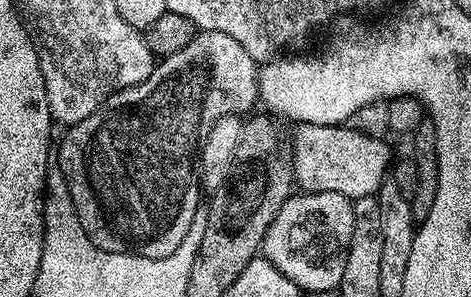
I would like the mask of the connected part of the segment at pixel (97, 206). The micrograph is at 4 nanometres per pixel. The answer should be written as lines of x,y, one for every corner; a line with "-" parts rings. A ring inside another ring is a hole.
200,32
193,35
192,40
186,46
182,46
170,55
163,57
158,66
153,67
152,75
145,78
143,84
135,84
133,88
123,92
115,92
108,101
101,104
95,112
92,112
82,122
71,125
64,136
64,141
60,144
60,168
59,175
63,176
68,183
70,198
78,206
78,215
82,222
82,230
86,230
88,235
93,237
100,246
110,246
111,251
126,252
133,256
145,256
146,258
166,258
178,250
178,242
186,238
186,230
190,230
190,222
194,222
194,214
201,207
200,188
192,184
198,177
194,161
197,159
201,148
201,141
205,133
213,130
213,124
222,116
231,117
233,114
244,114
248,112
258,100
258,64
230,38
221,32

